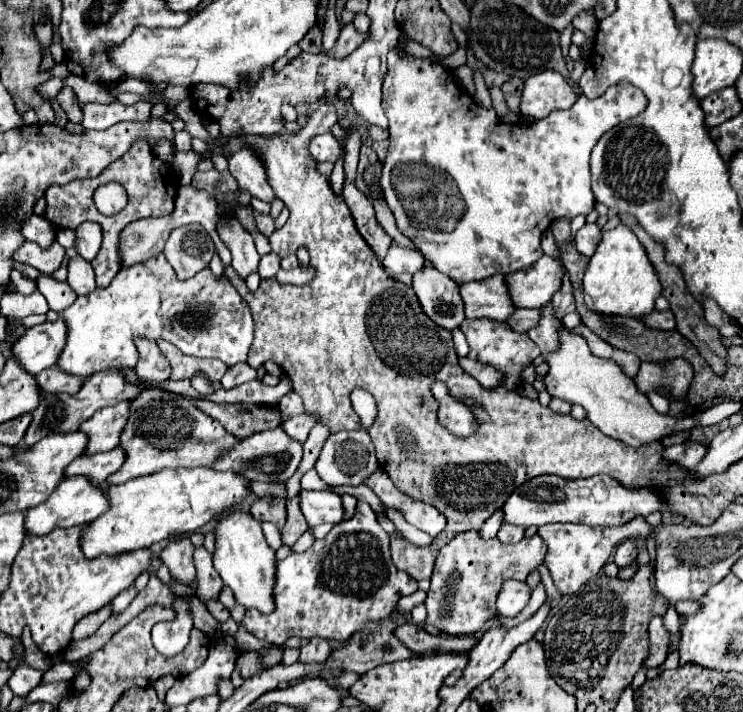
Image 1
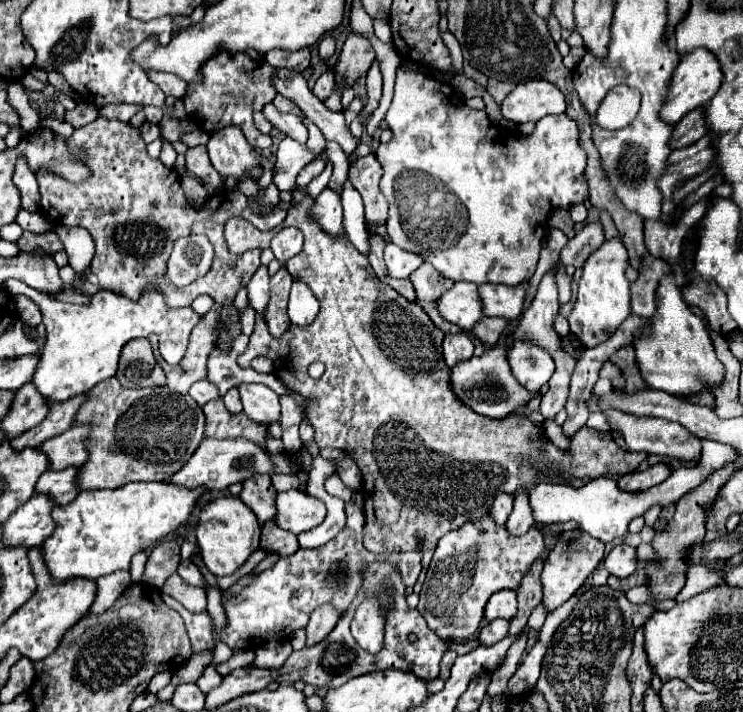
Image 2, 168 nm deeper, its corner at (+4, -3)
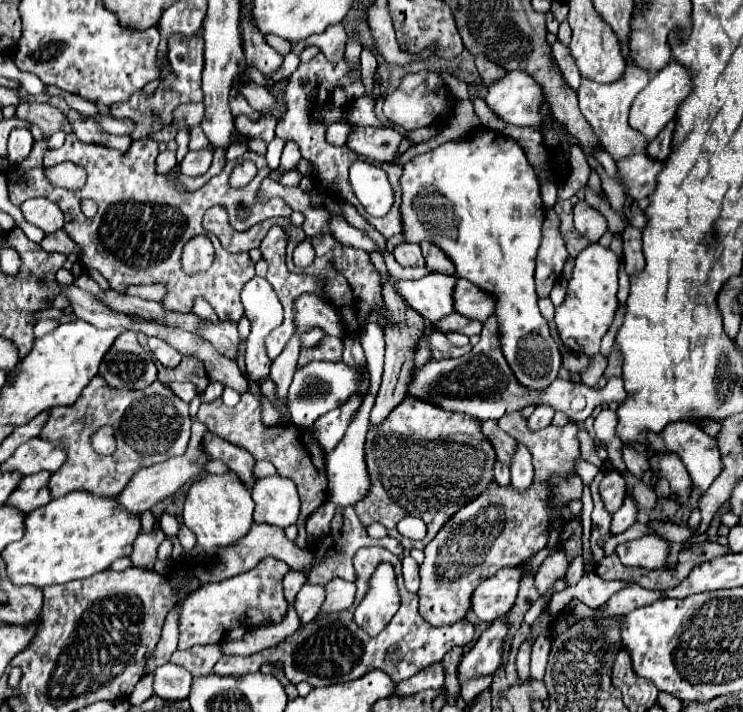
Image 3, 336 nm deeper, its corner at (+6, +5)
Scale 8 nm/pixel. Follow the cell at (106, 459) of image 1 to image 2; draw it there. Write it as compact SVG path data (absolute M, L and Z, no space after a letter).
M78 468L44 472L36 482L36 494L46 494L56 506L66 506L80 492L76 486L76 474L78 474Z

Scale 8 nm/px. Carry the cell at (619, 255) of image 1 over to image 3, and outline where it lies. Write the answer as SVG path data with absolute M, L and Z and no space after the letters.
M588 244L578 256L572 280L568 284L568 294L562 306L556 308L556 326L562 342L572 352L582 352L588 356L594 356L600 352L600 340L608 332L612 318L618 308L618 268L620 260L602 244Z

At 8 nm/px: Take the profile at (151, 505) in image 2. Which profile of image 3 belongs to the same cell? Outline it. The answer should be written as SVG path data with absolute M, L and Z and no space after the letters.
M74 490L62 498L50 500L46 506L26 516L22 540L2 550L8 576L14 584L46 588L108 570L114 560L130 556L132 544L140 532L140 516L142 514L132 514L118 504L118 496L94 496L92 492Z

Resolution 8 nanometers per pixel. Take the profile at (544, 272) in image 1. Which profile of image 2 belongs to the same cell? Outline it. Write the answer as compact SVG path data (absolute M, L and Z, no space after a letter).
M480 284L480 302L484 304L484 316L488 318L506 318L512 320L522 312L524 296L526 296L528 284L514 286L502 286L502 284Z

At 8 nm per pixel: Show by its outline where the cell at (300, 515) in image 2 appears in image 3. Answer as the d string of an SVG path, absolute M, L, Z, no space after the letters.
M282 476L260 478L252 488L256 502L254 522L268 522L280 528L296 524L300 516L300 496L292 480Z

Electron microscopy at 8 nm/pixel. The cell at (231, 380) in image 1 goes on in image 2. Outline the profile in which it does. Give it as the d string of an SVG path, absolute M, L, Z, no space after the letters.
M200 380L196 384L192 384L192 388L188 390L188 394L196 400L196 404L204 406L208 400L214 400L218 398L218 390L214 384L210 384L208 380Z

